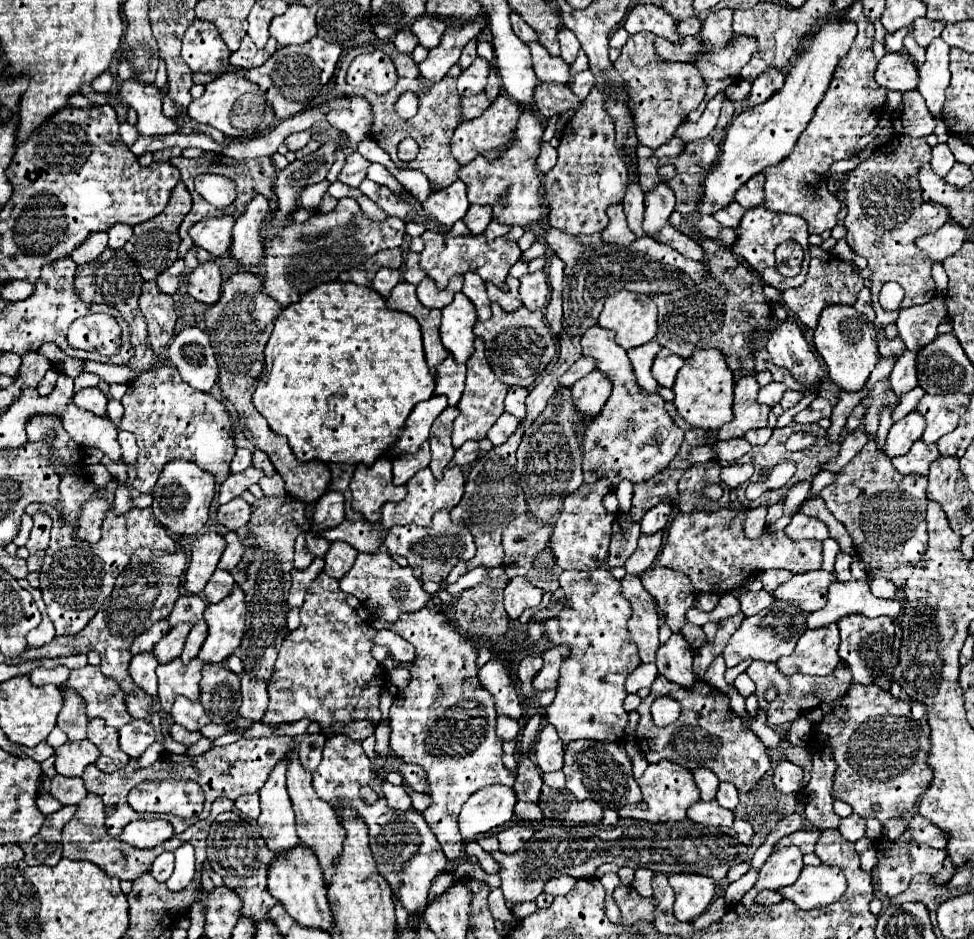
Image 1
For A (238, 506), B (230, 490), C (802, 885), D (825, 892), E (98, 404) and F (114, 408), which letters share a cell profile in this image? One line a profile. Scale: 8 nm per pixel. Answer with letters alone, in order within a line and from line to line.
A
B
C D
E
F

